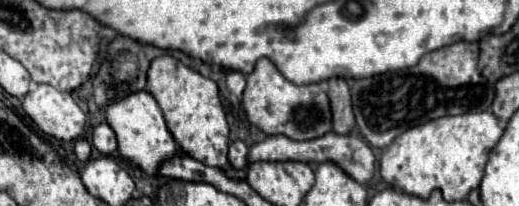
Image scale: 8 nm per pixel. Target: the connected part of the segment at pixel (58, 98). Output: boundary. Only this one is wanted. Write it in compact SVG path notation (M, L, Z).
M35 85L25 95L23 109L51 137L71 141L83 133L85 113L69 93L51 85Z

